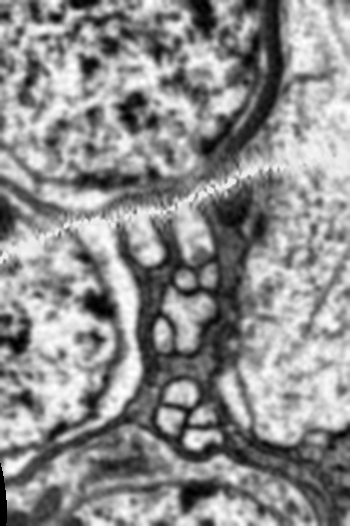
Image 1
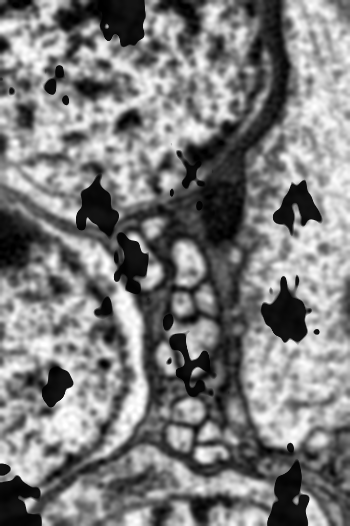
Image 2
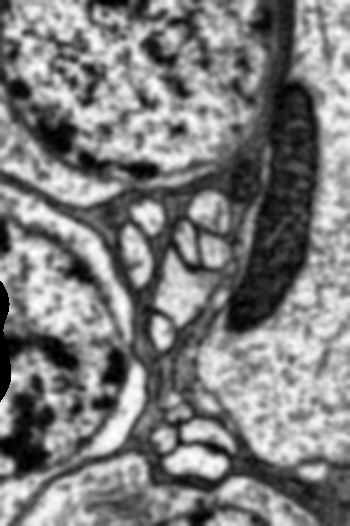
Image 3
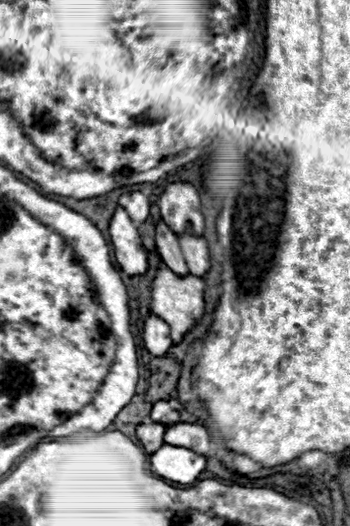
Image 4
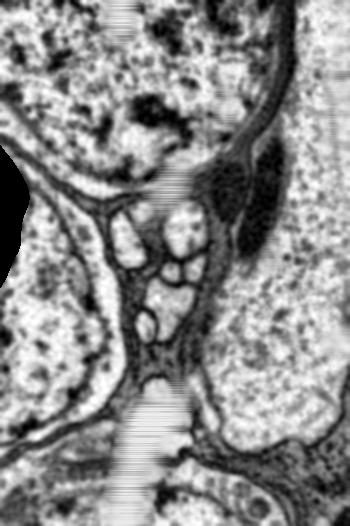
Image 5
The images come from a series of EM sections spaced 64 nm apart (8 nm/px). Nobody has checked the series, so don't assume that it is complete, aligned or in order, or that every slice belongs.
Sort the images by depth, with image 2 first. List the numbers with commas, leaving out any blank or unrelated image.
2, 1, 5, 4, 3

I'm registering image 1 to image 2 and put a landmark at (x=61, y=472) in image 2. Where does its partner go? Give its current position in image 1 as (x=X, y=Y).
(x=54, y=439)

